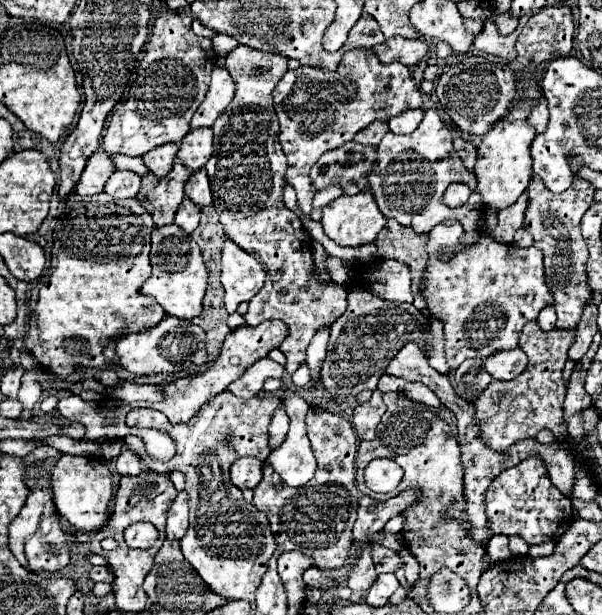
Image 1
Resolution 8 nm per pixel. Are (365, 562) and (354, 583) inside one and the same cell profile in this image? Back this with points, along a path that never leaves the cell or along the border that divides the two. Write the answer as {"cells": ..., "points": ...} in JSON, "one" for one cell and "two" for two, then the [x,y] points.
{"cells":"one","points":[[359,573]]}

